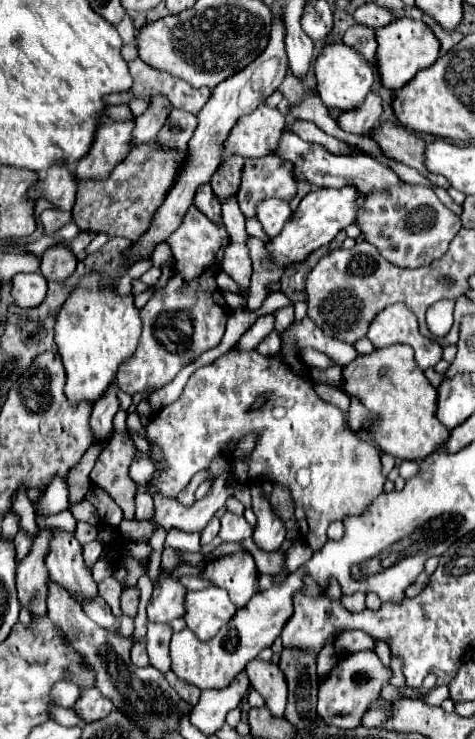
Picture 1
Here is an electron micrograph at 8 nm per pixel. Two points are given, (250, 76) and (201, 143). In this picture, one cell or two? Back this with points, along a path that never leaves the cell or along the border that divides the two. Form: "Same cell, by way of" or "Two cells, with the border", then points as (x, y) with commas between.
Same cell, by way of (204, 133)

